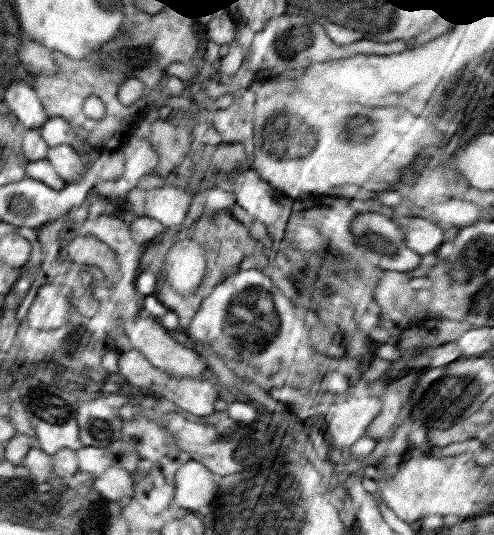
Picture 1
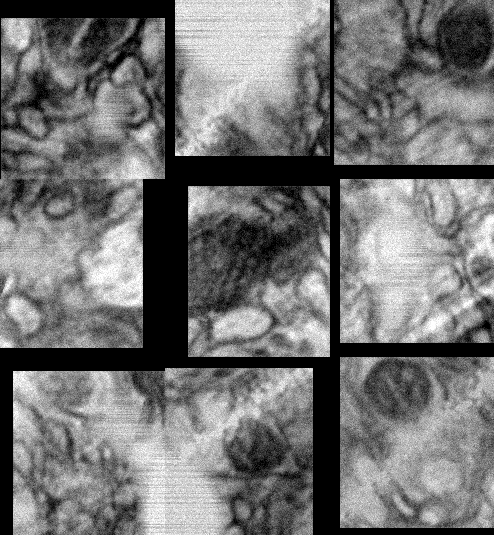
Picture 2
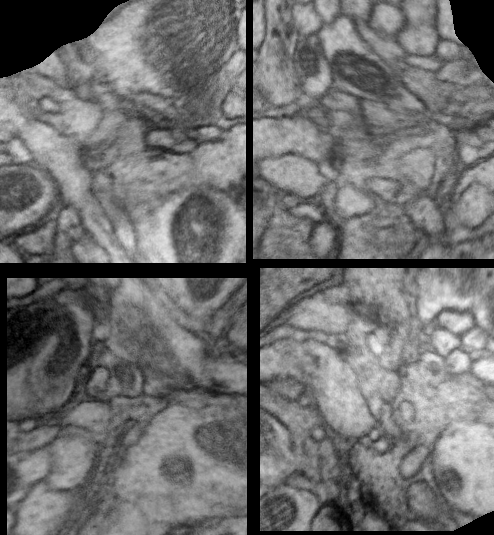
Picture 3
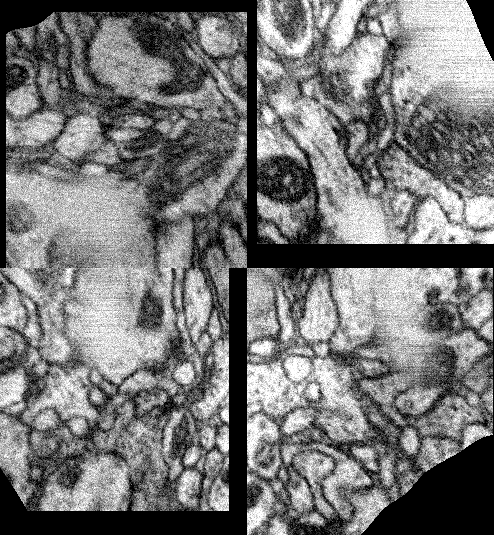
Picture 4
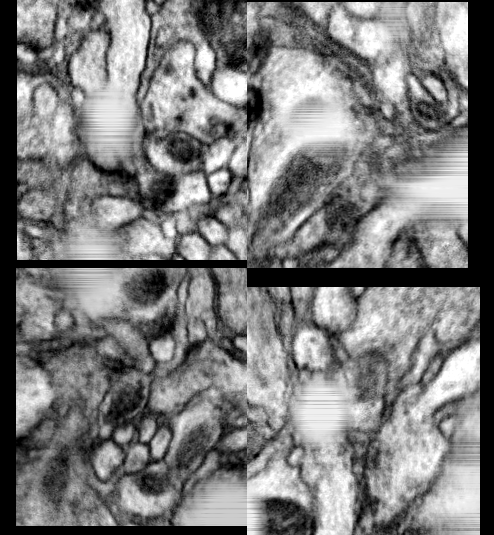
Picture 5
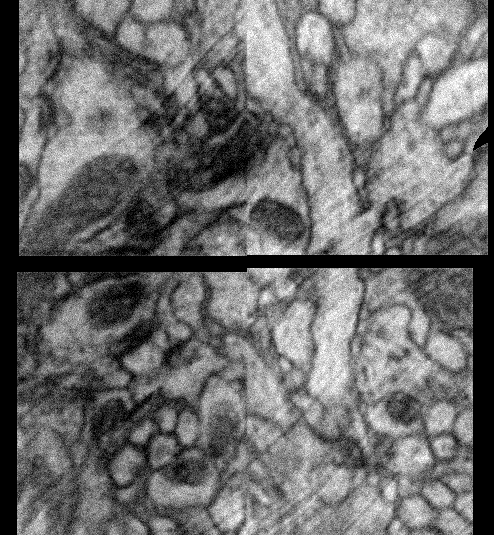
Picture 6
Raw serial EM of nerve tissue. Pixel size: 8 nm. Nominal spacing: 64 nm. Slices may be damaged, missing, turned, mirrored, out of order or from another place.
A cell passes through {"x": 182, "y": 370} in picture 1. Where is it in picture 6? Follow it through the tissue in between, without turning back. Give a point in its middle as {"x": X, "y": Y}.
{"x": 293, "y": 336}

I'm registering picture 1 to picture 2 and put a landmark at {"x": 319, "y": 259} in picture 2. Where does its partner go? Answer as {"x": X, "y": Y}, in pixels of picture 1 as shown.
{"x": 229, "y": 426}

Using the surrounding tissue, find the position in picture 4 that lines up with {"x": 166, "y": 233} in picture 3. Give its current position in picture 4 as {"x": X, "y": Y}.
{"x": 279, "y": 152}

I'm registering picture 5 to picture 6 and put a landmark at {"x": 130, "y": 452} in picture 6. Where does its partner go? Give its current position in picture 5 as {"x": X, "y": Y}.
{"x": 112, "y": 450}

